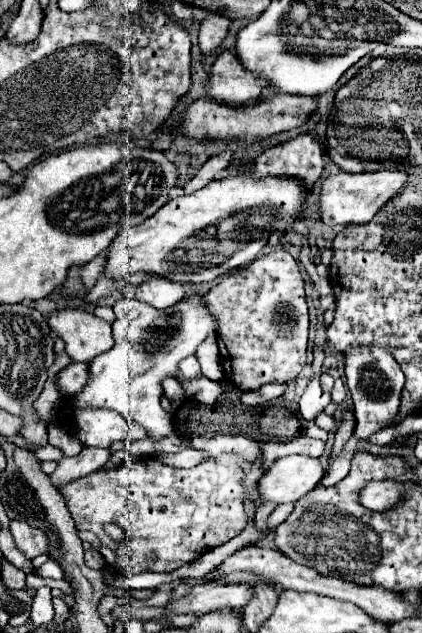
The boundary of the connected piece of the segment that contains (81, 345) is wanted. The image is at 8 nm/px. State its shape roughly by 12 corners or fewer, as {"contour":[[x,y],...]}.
{"contour":[[59,310],[49,326],[75,362],[113,346],[111,324],[83,310]]}

